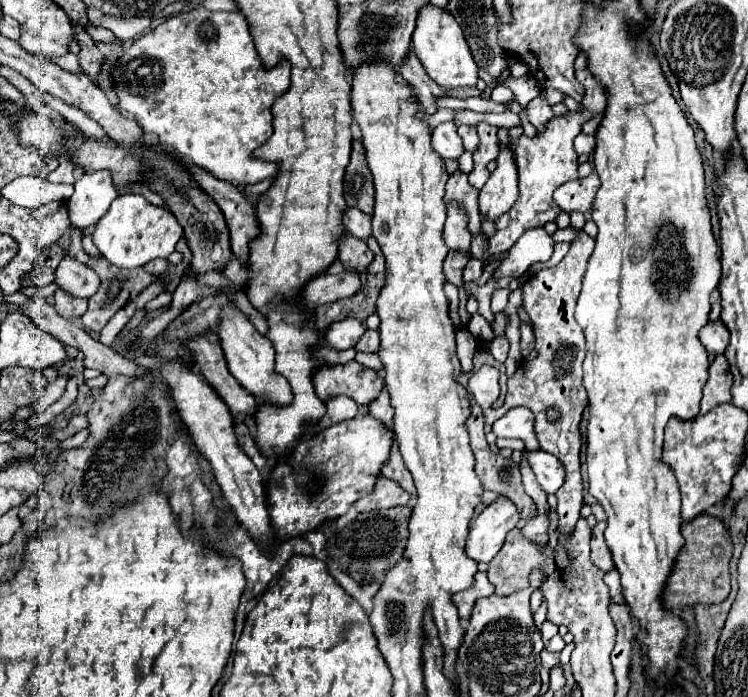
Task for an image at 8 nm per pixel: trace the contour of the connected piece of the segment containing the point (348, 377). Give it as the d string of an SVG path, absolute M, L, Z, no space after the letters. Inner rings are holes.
M356 361L346 365L324 365L316 369L312 381L316 395L322 401L334 395L348 395L358 405L368 405L382 389L382 379L378 373L374 369L364 369Z

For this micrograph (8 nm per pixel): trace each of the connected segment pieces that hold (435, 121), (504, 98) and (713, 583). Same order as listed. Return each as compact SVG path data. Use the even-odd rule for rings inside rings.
M439 108L433 115L429 116L426 120L432 128L444 122L454 122L455 113L453 110L446 108Z
M499 85L491 93L491 99L497 103L507 104L515 99L513 92L506 86Z
M698 515L692 521L682 523L682 535L686 545L680 549L672 573L662 591L664 609L682 609L696 603L720 603L730 593L728 561L732 557L732 541L726 523L712 515Z

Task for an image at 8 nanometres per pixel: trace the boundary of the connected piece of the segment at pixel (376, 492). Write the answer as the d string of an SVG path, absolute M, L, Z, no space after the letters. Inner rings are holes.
M378 475L378 481L372 493L358 499L354 507L358 511L372 511L372 509L388 509L394 505L408 505L408 501L410 501L410 495L396 481L390 481L388 477Z

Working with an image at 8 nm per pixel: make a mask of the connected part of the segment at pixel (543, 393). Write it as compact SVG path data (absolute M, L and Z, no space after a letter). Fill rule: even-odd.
M570 227L574 233L576 233L576 239L570 243L570 251L566 253L566 257L556 265L556 267L552 267L552 269L542 269L540 273L536 273L536 275L532 275L528 281L526 281L526 285L524 285L524 309L526 309L526 313L528 313L528 317L530 317L530 321L532 321L532 325L534 325L534 335L536 335L536 357L532 359L532 361L528 361L528 363L522 363L518 369L516 369L516 373L508 379L508 393L506 393L506 401L504 401L504 405L502 407L498 407L498 409L484 409L484 423L486 425L492 425L496 419L500 419L508 409L512 409L512 407L518 407L518 405L524 405L524 407L528 407L528 409L532 409L534 411L534 415L536 415L536 423L534 423L534 431L536 431L536 437L538 437L538 441L540 441L540 449L544 449L544 451L548 451L548 453L552 453L552 455L556 455L558 459L560 459L560 463L564 465L564 469L566 469L566 481L564 481L564 485L556 491L556 499L558 499L558 507L556 507L556 511L558 511L558 517L560 517L560 529L562 529L562 533L570 533L572 529L574 529L574 525L576 525L576 521L578 521L578 517L580 517L580 507L582 507L582 475L580 475L580 447L582 447L582 433L580 433L580 419L582 419L582 413L584 413L584 409L586 409L586 405L588 405L588 397L586 397L586 389L584 389L584 385L582 385L582 361L584 361L584 351L586 351L586 339L582 337L582 329L578 329L578 323L576 323L576 319L574 319L574 307L576 307L576 299L578 299L578 295L580 295L580 285L582 285L582 275L584 275L584 271L586 271L586 261L588 261L588 257L590 257L590 251L594 249L594 239L584 231L584 229L574 229L574 227ZM550 407L554 407L558 413L560 413L560 417L558 419L548 419L548 415L546 415L546 411L550 409Z

